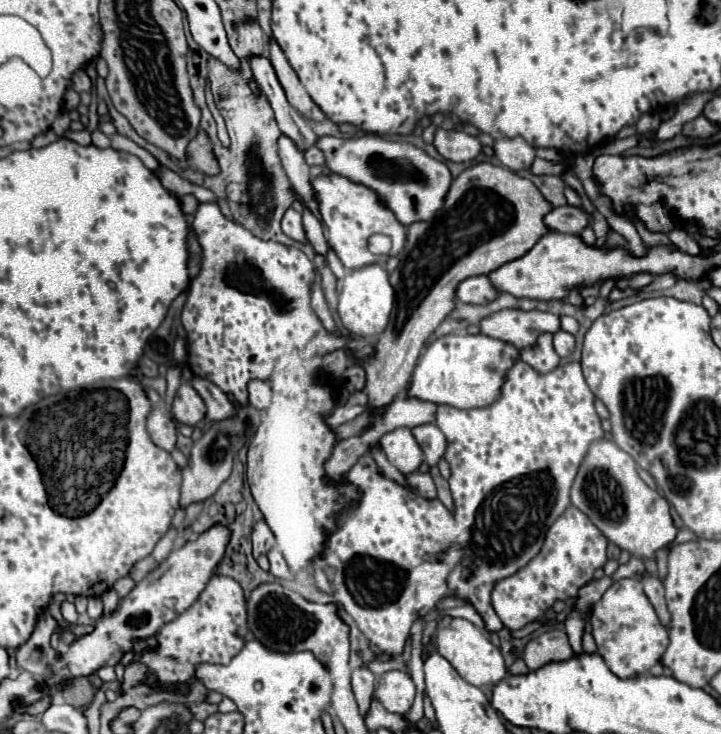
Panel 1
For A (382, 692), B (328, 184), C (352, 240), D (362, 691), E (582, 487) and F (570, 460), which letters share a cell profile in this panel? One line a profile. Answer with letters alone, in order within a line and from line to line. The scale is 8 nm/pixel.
A
B C
D
E
F

